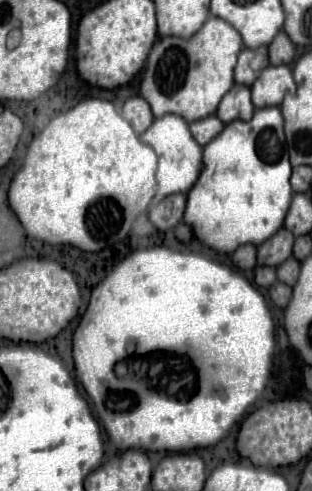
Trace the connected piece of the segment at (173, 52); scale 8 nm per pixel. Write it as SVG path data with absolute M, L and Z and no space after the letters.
M209 16L205 26L193 38L161 38L153 44L141 80L141 96L151 104L153 116L177 114L195 122L215 114L221 98L233 86L233 68L243 48L239 32L225 20Z

